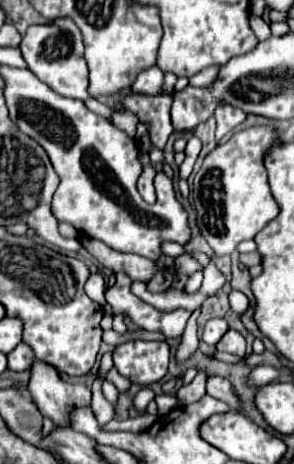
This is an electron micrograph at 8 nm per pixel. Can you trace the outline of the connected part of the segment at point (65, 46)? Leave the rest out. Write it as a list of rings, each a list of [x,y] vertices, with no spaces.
[[[57,19],[51,25],[31,25],[19,45],[27,69],[33,71],[45,85],[63,97],[87,101],[89,95],[89,71],[83,59],[83,37],[79,27],[71,19]]]

